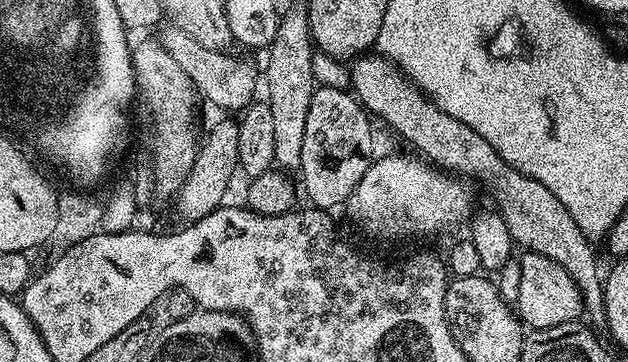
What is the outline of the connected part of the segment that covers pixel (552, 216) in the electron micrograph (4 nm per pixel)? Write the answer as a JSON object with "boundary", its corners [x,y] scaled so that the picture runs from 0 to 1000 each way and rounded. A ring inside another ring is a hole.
{"boundary":[[[575,149],[559,169],[557,185],[561,185],[559,251],[594,323],[602,320],[611,329],[656,406],[651,412],[661,414],[674,439],[705,472],[728,492],[744,492],[747,500],[766,497],[783,528],[783,552],[790,561],[785,564],[788,583],[795,586],[799,613],[806,613],[806,635],[812,635],[817,677],[828,682],[830,674],[830,688],[834,696],[863,702],[876,710],[877,718],[887,718],[901,746],[901,757],[908,757],[922,790],[930,862],[935,870],[951,873],[951,878],[960,876],[963,765],[959,751],[955,762],[955,729],[949,721],[947,691],[943,688],[947,685],[944,666],[938,663],[933,646],[927,646],[927,635],[920,635],[920,613],[914,613],[914,602],[908,602],[908,580],[901,580],[901,569],[895,569],[895,558],[889,558],[889,547],[882,547],[882,536],[876,525],[869,525],[869,514],[863,514],[863,503],[831,481],[823,464],[814,464],[791,425],[787,403],[780,403],[780,392],[774,392],[774,381],[768,381],[768,370],[748,359],[748,348],[742,348],[742,337],[729,337],[729,326],[717,326],[717,315],[710,315],[710,304],[704,304],[669,251],[616,155]]]}

